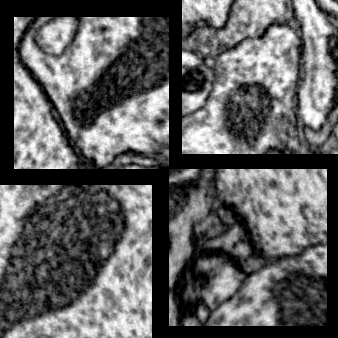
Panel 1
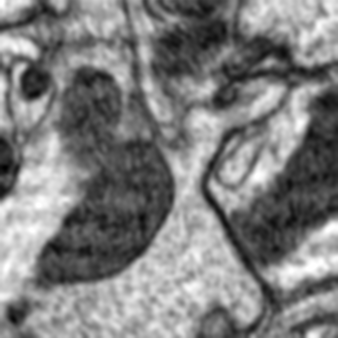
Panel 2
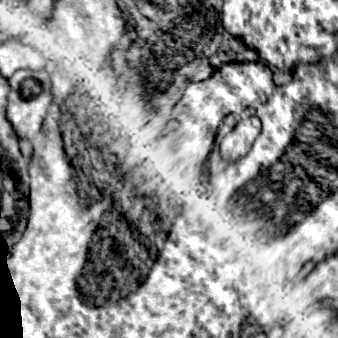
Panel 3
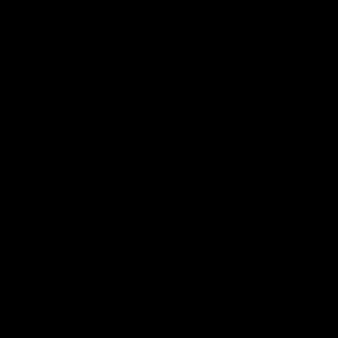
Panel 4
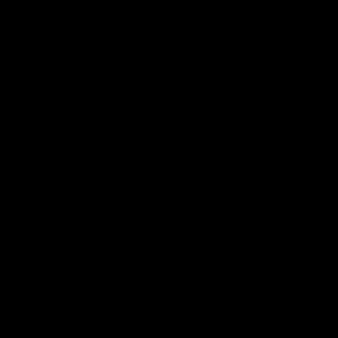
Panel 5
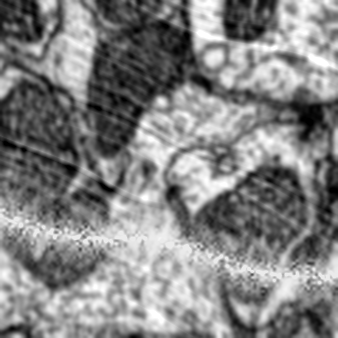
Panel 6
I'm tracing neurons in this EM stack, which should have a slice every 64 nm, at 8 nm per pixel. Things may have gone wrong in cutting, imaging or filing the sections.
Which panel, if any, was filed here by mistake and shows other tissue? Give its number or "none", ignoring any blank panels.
none

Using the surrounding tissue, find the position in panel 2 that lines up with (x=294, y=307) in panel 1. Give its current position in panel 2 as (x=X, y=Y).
(x=324, y=120)

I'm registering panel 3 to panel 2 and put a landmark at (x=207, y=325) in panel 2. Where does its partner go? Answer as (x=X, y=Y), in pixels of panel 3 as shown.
(x=235, y=322)

